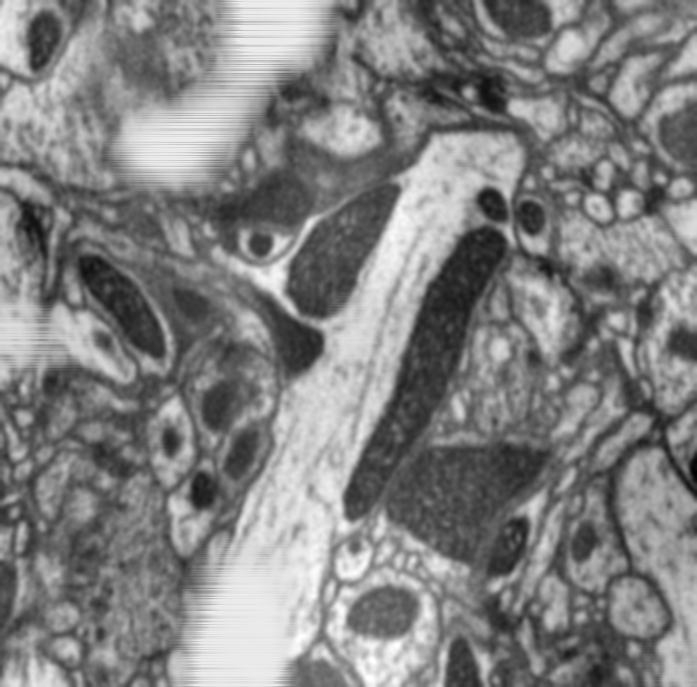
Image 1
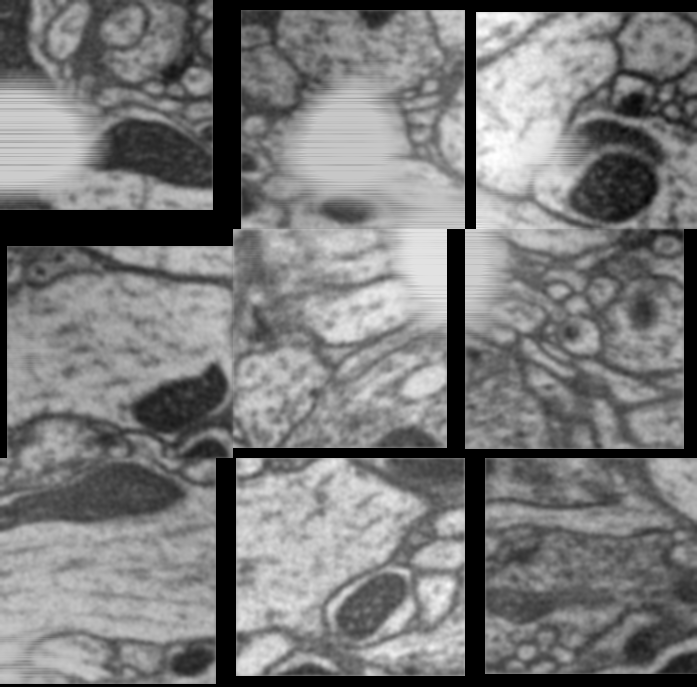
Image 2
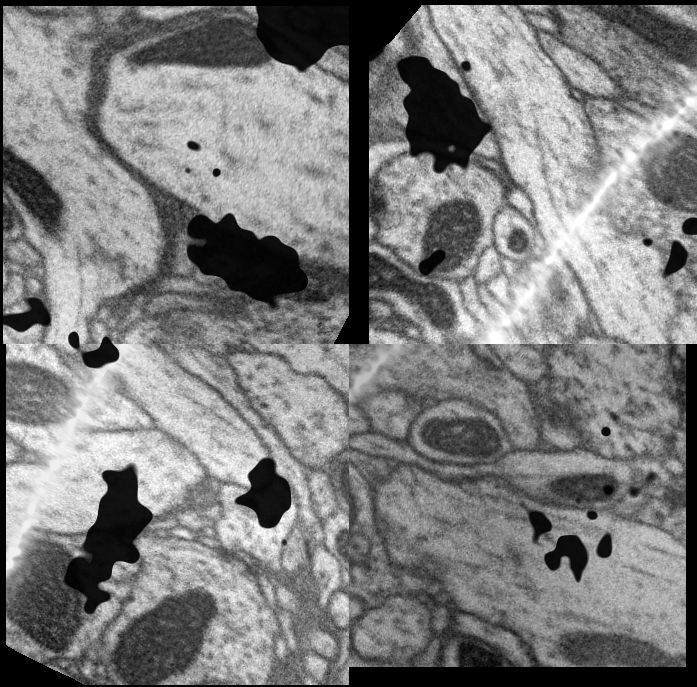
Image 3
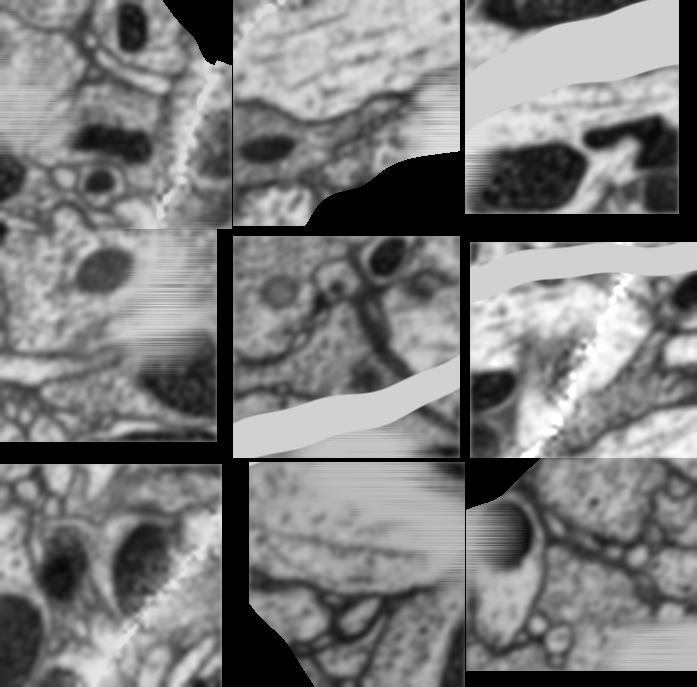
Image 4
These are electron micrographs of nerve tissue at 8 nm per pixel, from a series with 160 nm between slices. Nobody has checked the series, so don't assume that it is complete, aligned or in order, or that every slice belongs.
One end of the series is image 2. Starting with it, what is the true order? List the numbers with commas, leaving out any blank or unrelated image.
2, 3, 1, 4

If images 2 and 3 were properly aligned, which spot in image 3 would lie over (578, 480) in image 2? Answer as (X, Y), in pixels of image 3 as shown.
(604, 122)

